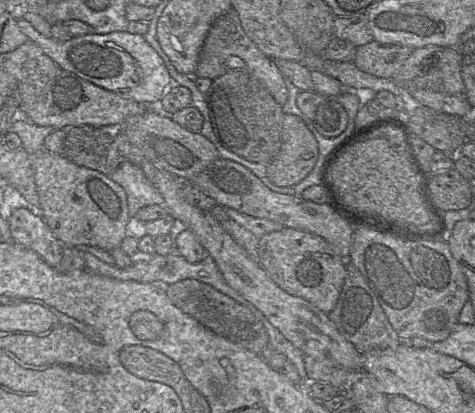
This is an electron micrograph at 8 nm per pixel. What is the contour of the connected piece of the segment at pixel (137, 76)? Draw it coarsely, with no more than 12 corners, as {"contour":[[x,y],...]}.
{"contour":[[17,26],[62,71],[157,106],[173,85],[142,35],[57,41]]}

